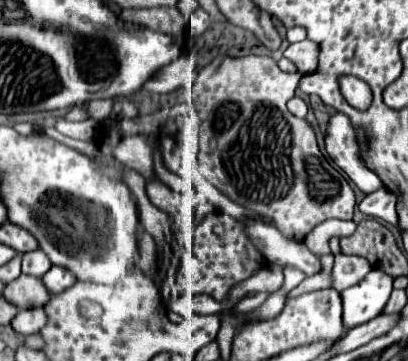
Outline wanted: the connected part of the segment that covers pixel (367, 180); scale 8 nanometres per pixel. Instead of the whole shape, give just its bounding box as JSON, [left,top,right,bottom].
[325,112,383,194]

